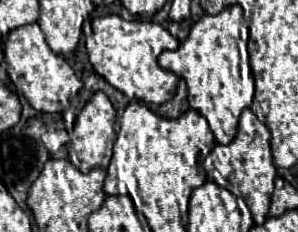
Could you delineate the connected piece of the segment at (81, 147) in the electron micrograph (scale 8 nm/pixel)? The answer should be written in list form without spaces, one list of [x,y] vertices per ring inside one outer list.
[[[102,91],[94,93],[90,103],[76,117],[73,131],[70,134],[68,158],[82,173],[88,173],[94,167],[100,167],[100,169],[108,167],[112,159],[112,145],[116,141],[114,123],[116,123],[116,109],[112,107],[110,99]]]

